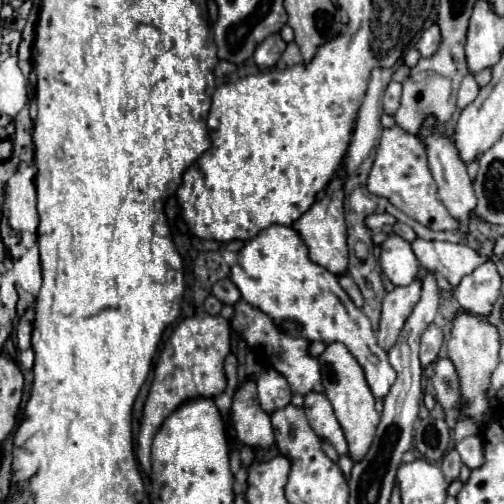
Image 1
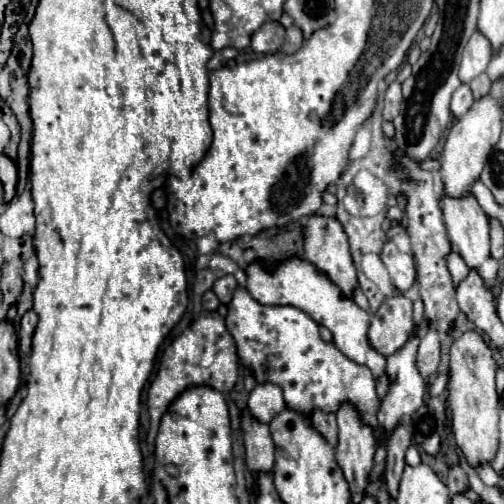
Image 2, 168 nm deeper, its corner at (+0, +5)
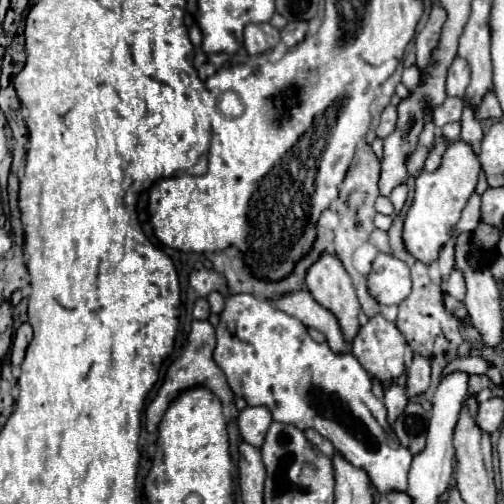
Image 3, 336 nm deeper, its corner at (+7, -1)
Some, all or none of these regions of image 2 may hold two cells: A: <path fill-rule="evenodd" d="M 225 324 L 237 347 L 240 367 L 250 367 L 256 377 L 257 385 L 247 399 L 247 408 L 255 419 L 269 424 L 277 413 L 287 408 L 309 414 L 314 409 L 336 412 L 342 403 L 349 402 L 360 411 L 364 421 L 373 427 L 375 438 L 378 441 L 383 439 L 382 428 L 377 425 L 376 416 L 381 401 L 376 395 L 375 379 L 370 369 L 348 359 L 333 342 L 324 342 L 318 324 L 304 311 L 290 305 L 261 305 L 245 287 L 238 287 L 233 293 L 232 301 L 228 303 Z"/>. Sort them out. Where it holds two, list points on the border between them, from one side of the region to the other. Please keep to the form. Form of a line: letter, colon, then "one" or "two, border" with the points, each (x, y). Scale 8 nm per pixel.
A: two, border (257, 383), (270, 381), (276, 384), (281, 389), (286, 408)

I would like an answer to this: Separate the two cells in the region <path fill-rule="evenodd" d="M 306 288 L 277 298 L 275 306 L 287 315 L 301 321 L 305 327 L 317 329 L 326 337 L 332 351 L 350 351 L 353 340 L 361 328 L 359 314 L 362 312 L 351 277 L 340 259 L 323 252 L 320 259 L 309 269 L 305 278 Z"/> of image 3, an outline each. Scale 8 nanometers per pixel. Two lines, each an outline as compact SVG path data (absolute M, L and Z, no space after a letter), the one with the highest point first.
M323 252L320 259L309 269L305 278L305 284L309 293L315 298L315 301L335 315L342 331L342 339L352 345L357 332L359 332L362 326L359 321L359 314L362 312L362 307L357 298L351 277L347 274L341 260L337 259L336 256Z
M308 289L277 298L275 306L287 315L301 321L305 327L317 329L326 337L326 343L332 351L350 351L351 345L342 339L339 322L331 311L319 305Z

